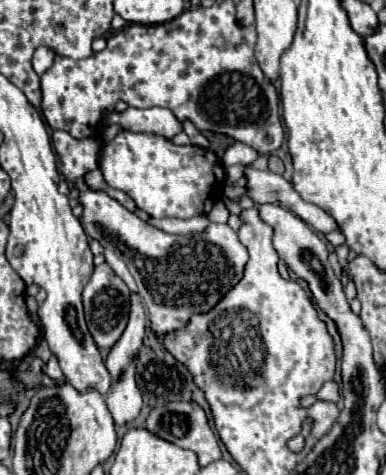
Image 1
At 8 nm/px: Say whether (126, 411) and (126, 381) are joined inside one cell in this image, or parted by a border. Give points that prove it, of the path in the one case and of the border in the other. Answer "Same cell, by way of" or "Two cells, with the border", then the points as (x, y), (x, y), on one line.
Same cell, by way of (130, 401)

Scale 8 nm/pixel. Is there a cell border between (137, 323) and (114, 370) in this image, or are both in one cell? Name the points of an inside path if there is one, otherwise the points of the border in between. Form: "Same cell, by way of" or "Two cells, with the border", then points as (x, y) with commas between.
Same cell, by way of (121, 351)

